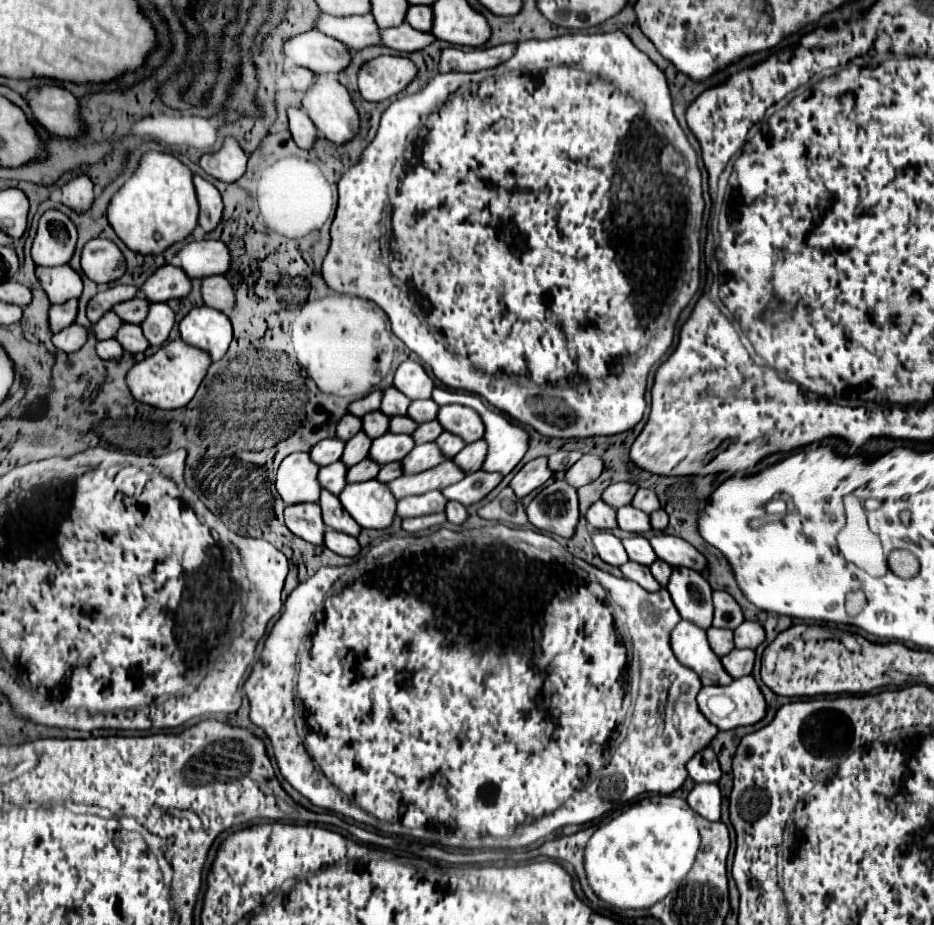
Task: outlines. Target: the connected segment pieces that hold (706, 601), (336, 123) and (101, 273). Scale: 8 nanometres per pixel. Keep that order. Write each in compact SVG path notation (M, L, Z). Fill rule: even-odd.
M674 567L668 581L668 591L682 619L692 621L702 629L712 625L712 589L698 571Z
M316 73L312 85L306 89L306 93L302 97L302 109L308 113L312 123L318 127L320 135L324 135L326 139L330 139L334 143L346 143L358 133L360 121L358 121L356 107L350 101L348 89L336 79L328 79L328 77Z
M90 239L82 247L82 271L96 283L110 283L122 277L126 261L114 241Z

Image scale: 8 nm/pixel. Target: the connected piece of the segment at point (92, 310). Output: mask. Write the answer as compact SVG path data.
M114 285L106 291L100 291L88 301L86 315L90 321L98 321L108 309L112 309L112 305L136 297L136 293L138 293L138 289L134 285Z

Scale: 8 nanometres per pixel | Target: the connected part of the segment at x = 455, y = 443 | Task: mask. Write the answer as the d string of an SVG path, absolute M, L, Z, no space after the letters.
M444 431L444 433L440 433L438 435L438 439L434 441L436 445L438 445L438 449L446 455L446 457L454 457L454 453L458 453L466 443L460 439L460 437L454 437L452 433L448 433L448 431Z

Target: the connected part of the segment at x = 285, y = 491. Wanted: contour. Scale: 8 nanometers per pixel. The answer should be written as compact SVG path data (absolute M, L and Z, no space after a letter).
M290 453L278 467L276 489L286 505L310 503L320 497L320 483L316 479L318 465L308 453Z

